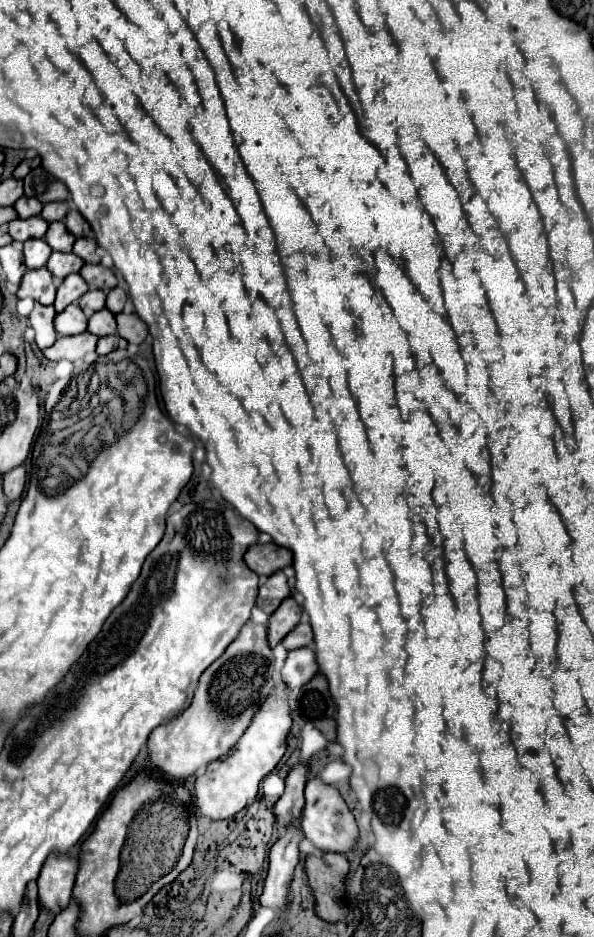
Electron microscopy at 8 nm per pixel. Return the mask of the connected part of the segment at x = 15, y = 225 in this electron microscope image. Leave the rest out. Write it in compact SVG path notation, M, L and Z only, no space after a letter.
M39 215L29 217L29 219L15 219L15 221L9 223L9 235L15 241L23 243L27 239L41 239L41 237L45 237L47 227L49 227L49 223L43 221L43 217L39 217Z

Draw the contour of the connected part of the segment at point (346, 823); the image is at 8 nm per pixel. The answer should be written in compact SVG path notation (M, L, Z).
M315 777L315 779L309 779L309 783L307 783L305 799L307 799L307 803L303 809L303 819L301 819L305 837L323 851L333 851L333 853L343 853L343 855L353 851L355 843L359 839L359 829L357 829L357 823L355 823L351 811L347 811L347 805L345 805L339 789L335 785L327 785L319 777Z

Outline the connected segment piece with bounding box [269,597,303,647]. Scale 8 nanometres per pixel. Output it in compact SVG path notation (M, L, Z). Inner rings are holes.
M287 597L279 605L279 609L269 619L269 643L271 643L271 647L275 647L291 629L295 629L295 625L301 619L301 613L303 613L303 609L293 597Z

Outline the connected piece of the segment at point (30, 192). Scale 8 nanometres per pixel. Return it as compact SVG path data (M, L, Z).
M43 167L33 169L25 177L25 195L39 199L43 205L51 203L51 201L69 199L67 187L59 179L55 179L49 171L45 171Z

